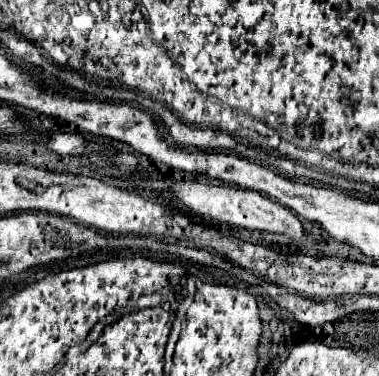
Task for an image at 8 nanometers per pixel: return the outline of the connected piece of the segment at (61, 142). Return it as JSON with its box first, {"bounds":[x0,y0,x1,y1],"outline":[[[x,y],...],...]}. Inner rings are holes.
{"bounds":[49,131,85,155],"outline":[[[49,131],[51,133],[51,151],[59,155],[81,155],[85,151],[85,139],[81,135],[73,133],[59,133],[59,131]]]}

